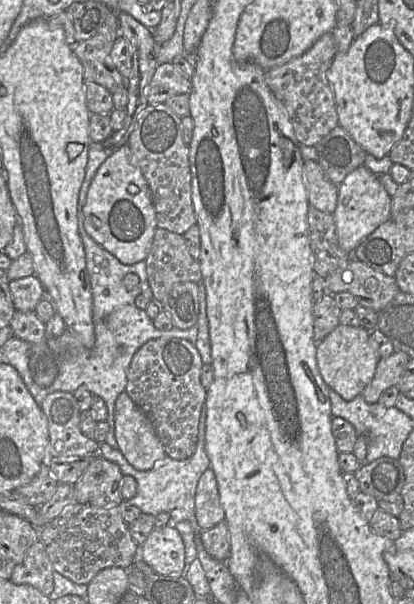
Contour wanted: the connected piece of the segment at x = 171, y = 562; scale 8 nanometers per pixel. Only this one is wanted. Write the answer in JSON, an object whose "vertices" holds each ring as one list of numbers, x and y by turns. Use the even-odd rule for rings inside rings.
{"vertices":[[173,524,154,528,138,556,158,574,180,576,185,568,185,545]]}

